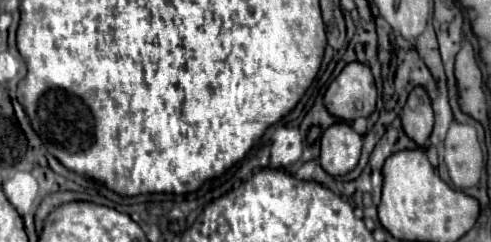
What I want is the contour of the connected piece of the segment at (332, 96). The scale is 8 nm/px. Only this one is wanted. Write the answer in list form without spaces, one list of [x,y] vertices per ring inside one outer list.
[[[359,61],[345,65],[339,77],[329,85],[323,103],[331,115],[343,121],[369,117],[377,103],[377,89],[371,69]]]

